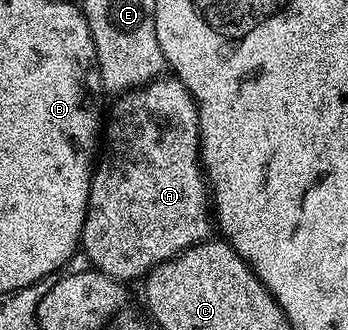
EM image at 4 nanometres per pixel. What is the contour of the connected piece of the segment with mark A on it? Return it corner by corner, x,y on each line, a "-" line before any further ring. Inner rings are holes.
175,78
152,80
113,100
102,128
102,155
92,174
80,242
95,271
117,282
139,281
162,262
203,244
213,235
210,189
200,163
200,112
190,90

